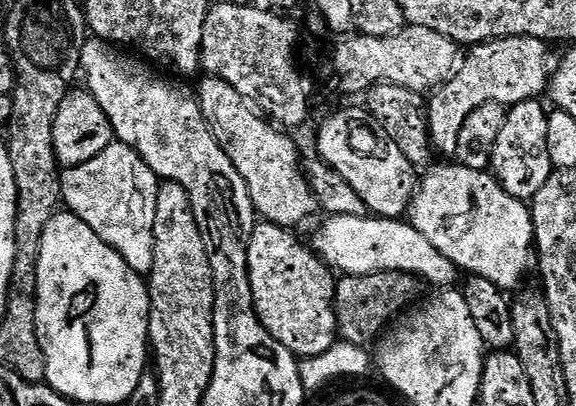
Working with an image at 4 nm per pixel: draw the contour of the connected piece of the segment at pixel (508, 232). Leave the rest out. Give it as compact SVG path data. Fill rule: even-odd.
M457 163L431 164L425 170L426 178L419 180L416 192L408 208L408 221L448 258L463 274L483 277L488 283L496 283L504 291L517 290L523 284L522 276L532 265L534 249L534 220L530 217L530 206L504 191L504 187L493 172L484 169L469 169Z

